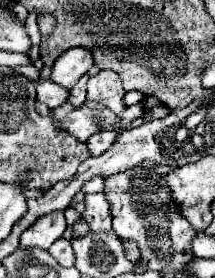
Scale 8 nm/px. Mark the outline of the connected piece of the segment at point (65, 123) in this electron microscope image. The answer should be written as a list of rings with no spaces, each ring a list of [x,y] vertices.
[[[90,100],[80,110],[74,110],[70,102],[64,102],[58,110],[52,110],[50,116],[56,120],[58,130],[72,134],[80,142],[86,142],[92,134],[96,134],[104,128],[112,130],[112,126],[120,120],[108,108],[104,108],[96,102],[90,102]]]

